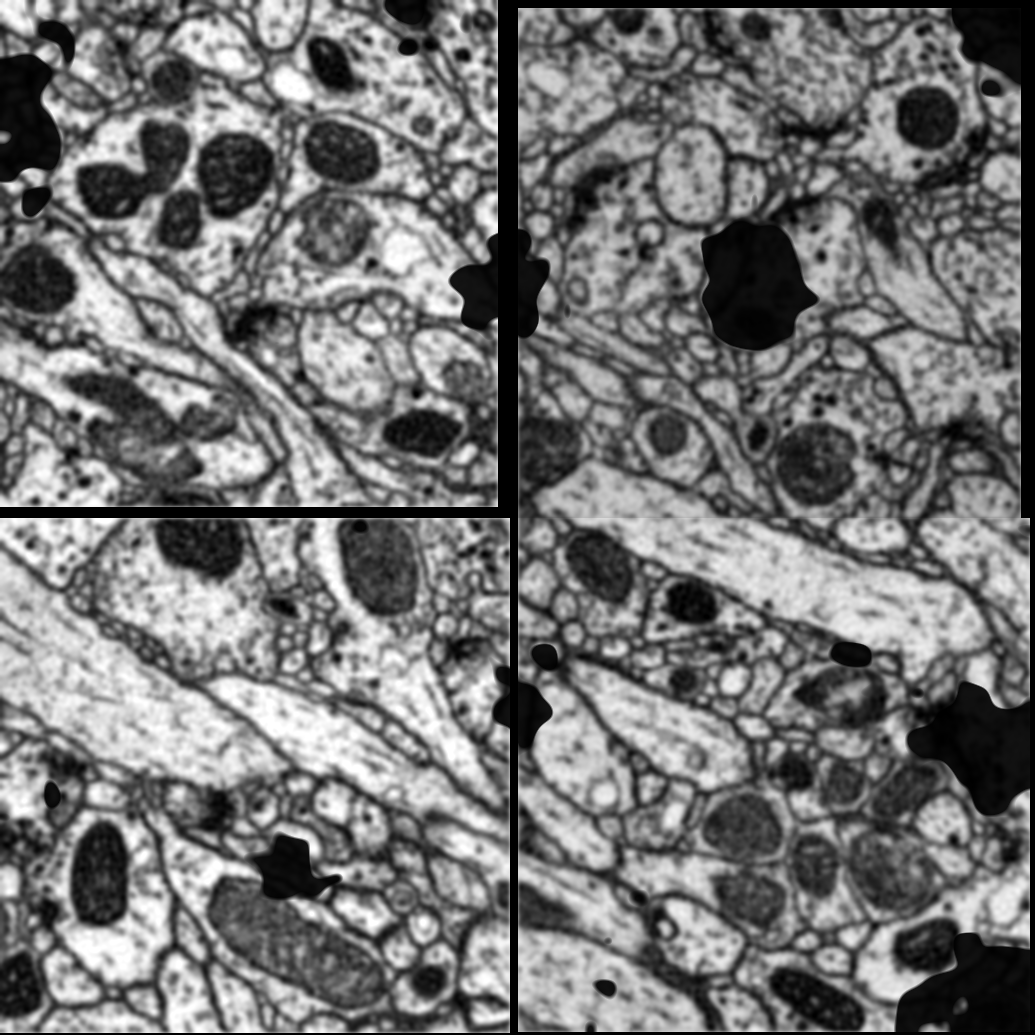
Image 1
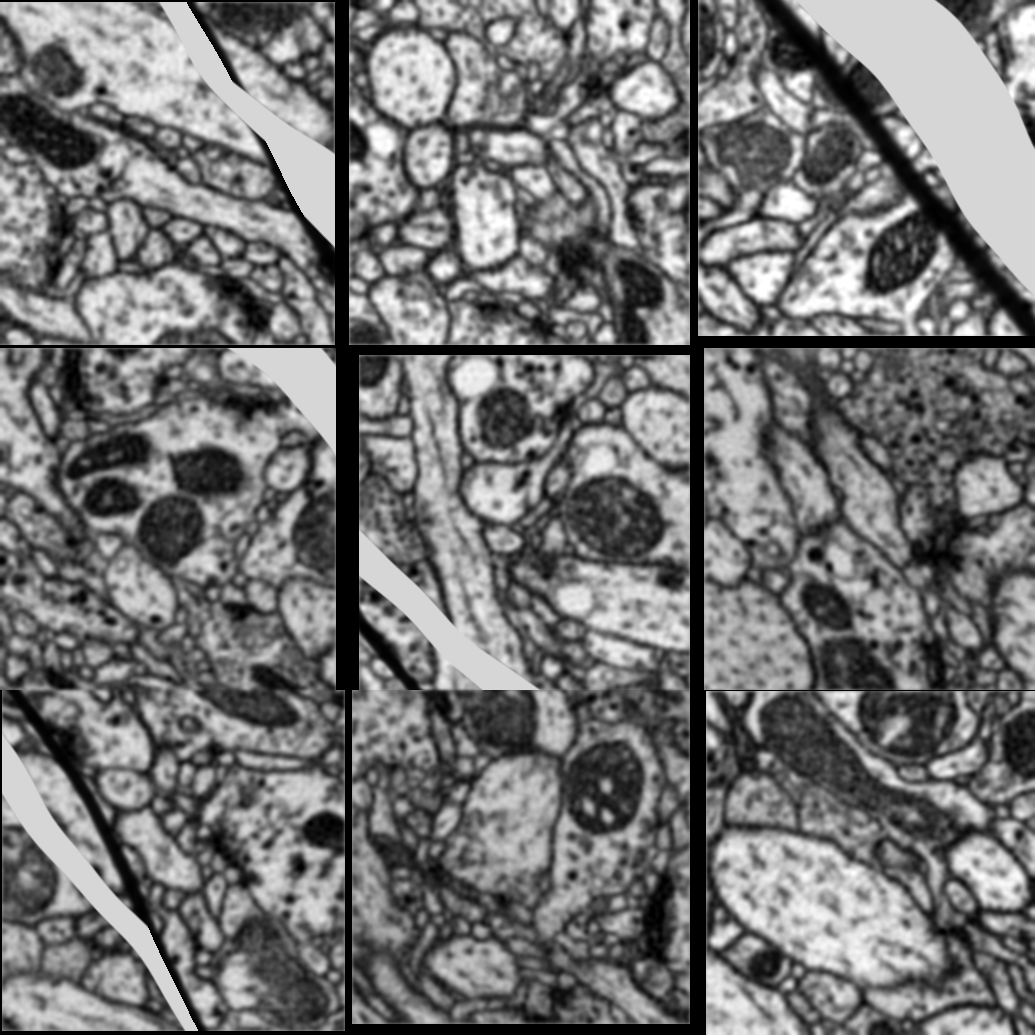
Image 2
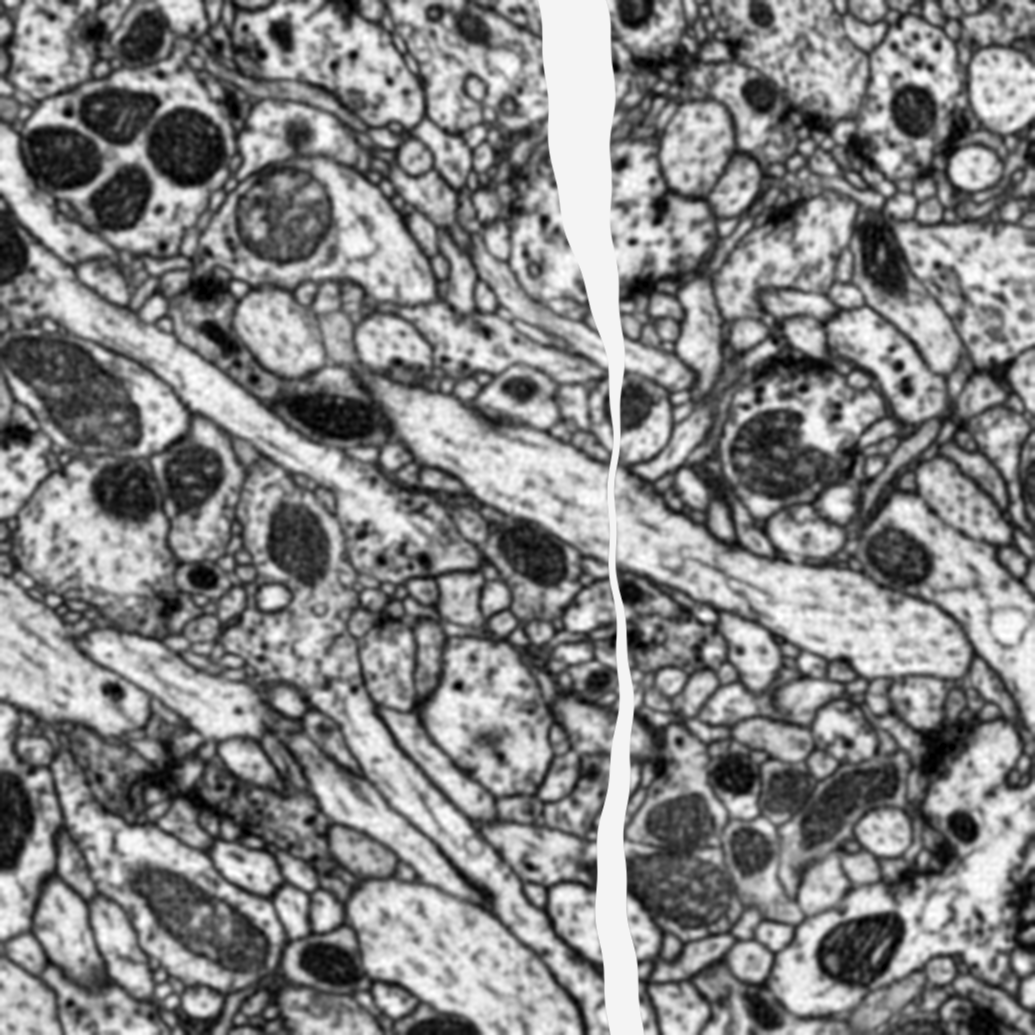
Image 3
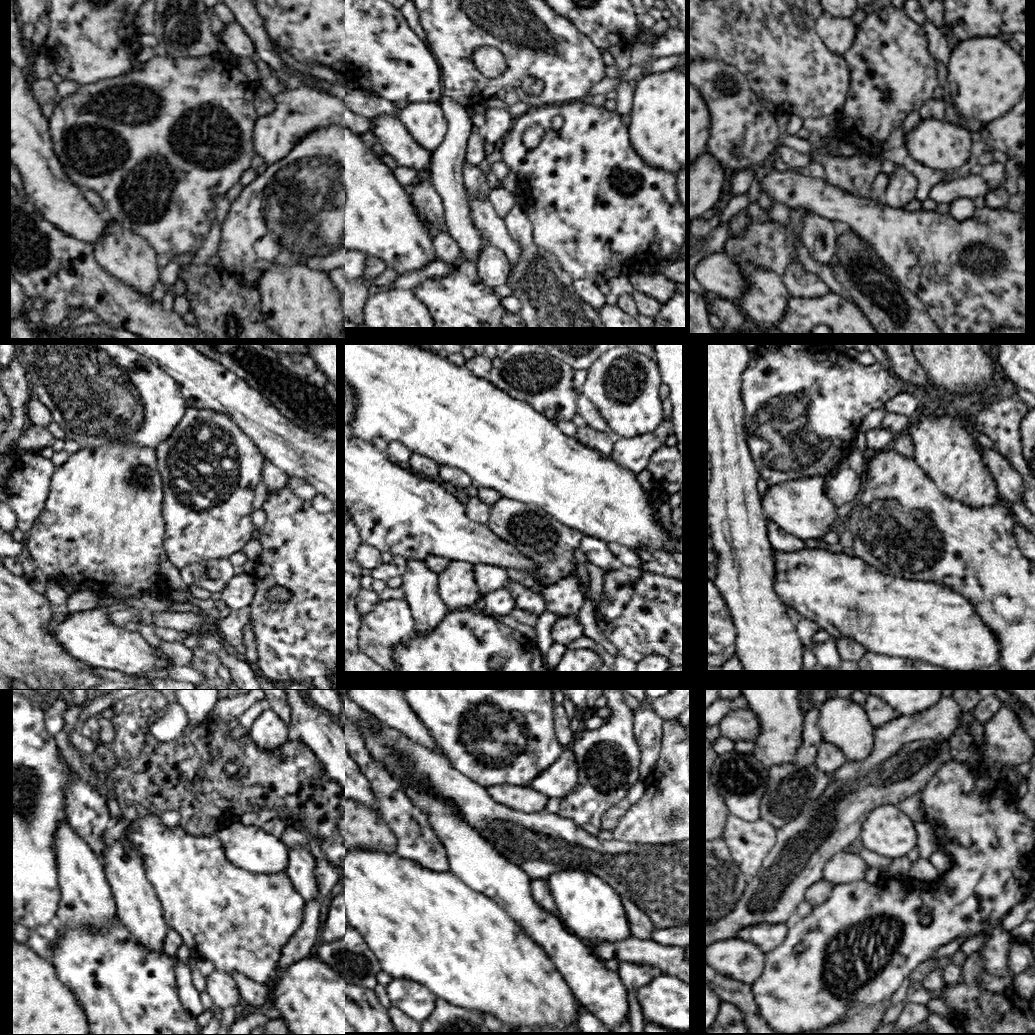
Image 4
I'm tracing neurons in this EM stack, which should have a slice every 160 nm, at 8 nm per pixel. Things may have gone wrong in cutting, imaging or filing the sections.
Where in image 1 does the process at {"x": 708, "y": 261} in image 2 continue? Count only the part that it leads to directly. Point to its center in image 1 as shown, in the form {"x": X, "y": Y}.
{"x": 830, "y": 958}

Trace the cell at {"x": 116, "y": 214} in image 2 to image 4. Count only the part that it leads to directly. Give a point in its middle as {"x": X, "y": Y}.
{"x": 420, "y": 586}

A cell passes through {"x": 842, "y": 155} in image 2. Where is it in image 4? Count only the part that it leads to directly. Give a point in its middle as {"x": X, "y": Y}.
{"x": 801, "y": 848}

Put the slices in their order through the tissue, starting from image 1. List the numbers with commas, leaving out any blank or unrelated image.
1, 3, 4, 2

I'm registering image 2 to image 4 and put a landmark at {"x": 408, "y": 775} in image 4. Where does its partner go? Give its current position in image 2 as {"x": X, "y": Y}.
{"x": 820, "y": 764}

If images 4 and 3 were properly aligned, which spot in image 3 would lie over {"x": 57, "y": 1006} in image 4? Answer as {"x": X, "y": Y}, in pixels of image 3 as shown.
{"x": 24, "y": 1008}

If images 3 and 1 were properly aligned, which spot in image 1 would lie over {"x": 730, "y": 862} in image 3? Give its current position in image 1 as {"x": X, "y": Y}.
{"x": 795, "y": 863}

